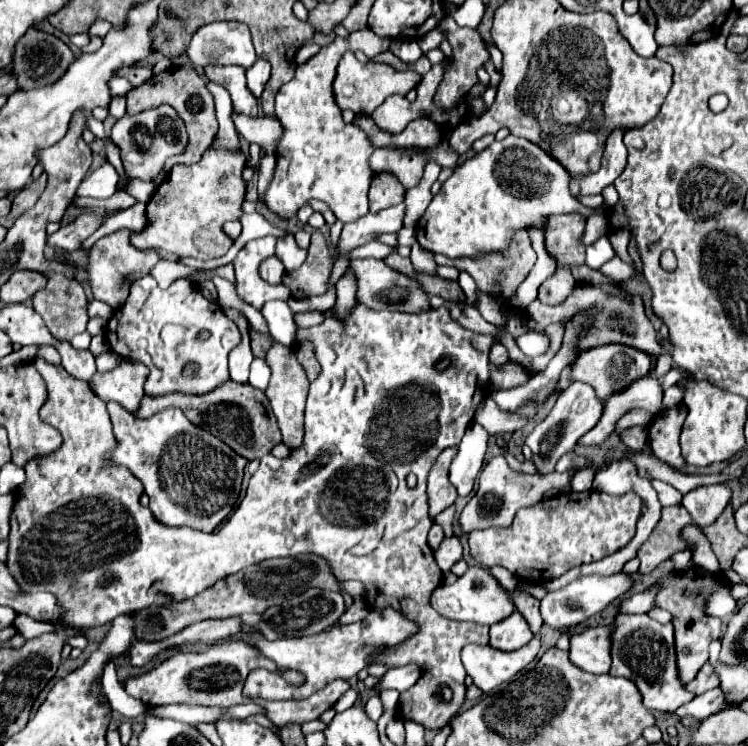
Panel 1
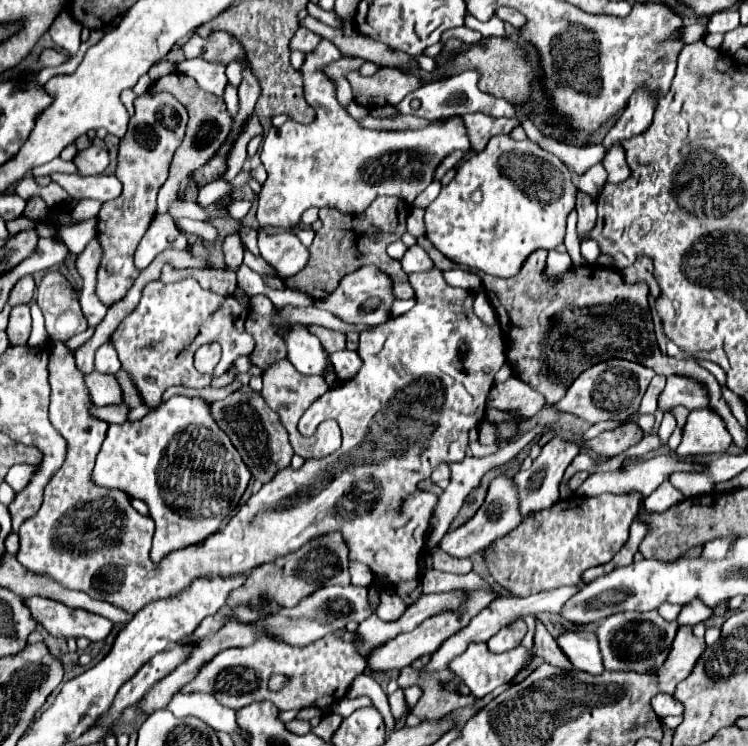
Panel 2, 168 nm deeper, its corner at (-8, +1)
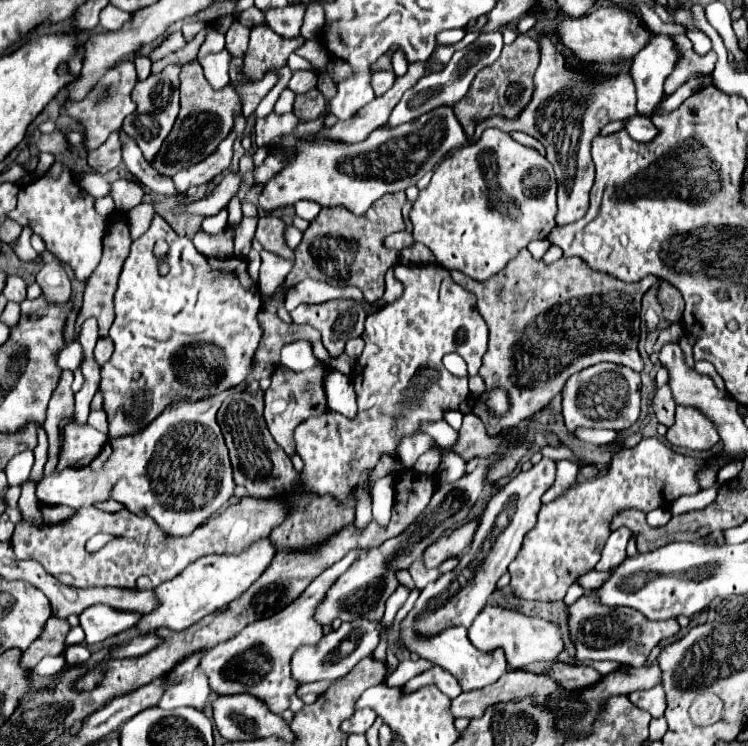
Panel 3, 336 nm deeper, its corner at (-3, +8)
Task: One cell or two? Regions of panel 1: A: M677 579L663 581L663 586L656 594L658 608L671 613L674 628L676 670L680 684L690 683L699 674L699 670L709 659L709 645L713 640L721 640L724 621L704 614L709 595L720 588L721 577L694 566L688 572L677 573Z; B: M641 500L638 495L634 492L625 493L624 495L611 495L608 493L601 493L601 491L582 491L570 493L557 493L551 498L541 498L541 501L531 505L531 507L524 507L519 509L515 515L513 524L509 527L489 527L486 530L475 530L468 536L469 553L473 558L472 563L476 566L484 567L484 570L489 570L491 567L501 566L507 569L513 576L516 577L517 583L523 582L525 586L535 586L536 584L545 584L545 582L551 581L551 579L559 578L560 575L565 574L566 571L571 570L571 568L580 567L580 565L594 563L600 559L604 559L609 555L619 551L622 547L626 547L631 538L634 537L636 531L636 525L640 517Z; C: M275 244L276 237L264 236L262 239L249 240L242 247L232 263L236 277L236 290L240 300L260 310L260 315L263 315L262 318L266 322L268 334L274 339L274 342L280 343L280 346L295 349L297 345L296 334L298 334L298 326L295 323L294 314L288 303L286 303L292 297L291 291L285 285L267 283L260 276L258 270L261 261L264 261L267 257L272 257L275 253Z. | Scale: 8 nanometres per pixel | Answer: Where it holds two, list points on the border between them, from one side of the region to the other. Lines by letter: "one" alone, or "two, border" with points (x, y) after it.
A: one
B: one
C: two, border (285, 302), (282, 299), (267, 300), (260, 309)

